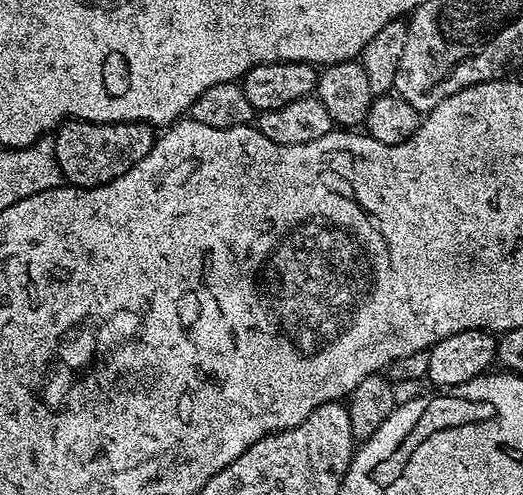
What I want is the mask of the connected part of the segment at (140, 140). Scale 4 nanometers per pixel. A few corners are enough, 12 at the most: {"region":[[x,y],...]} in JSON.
{"region":[[65,121],[54,133],[61,178],[93,189],[152,150],[143,121]]}

